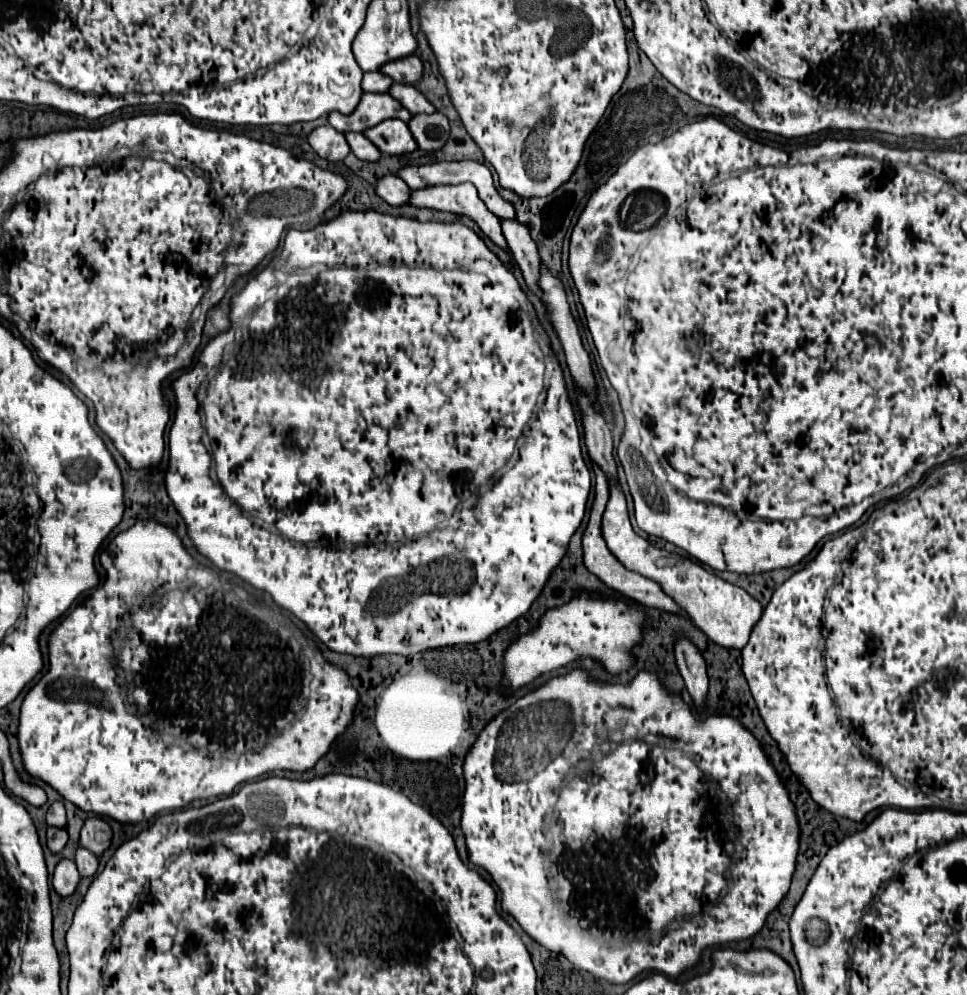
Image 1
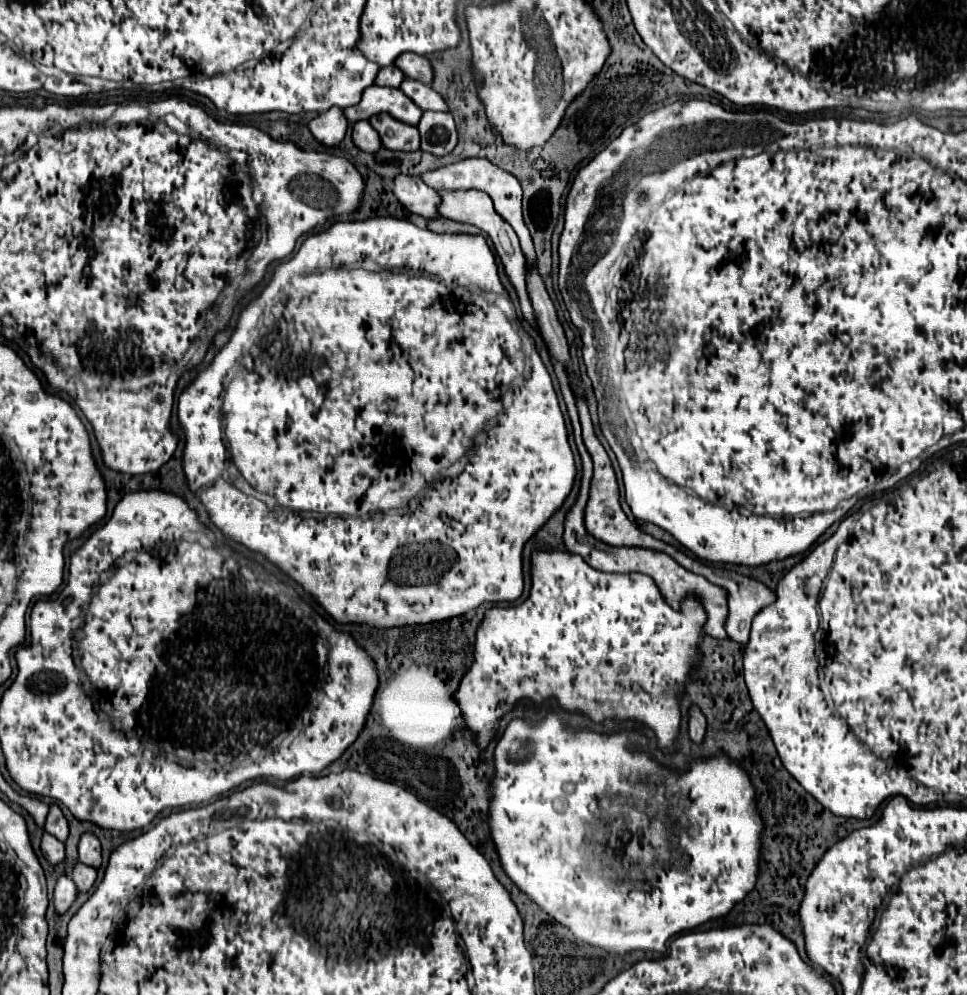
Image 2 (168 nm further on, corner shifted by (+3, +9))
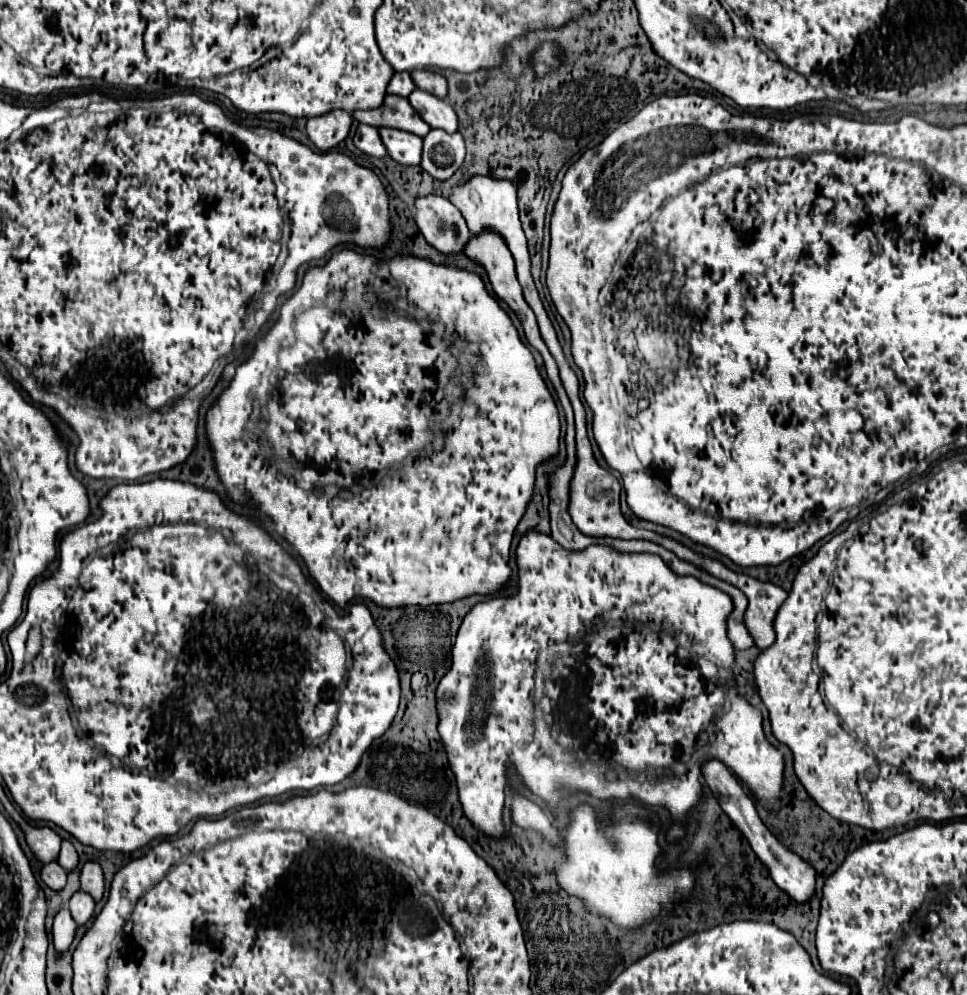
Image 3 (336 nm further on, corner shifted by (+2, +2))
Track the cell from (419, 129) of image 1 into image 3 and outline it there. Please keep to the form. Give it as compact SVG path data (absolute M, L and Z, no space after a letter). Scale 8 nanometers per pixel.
M433 128L423 138L421 166L437 180L447 180L461 166L465 158L465 144L459 132L447 134L445 130Z

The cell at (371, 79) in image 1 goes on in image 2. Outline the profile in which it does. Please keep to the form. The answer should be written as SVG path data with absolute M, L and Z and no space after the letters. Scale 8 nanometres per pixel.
M396 65L382 67L378 73L378 79L376 79L376 83L384 85L384 87L400 87L402 81L404 81L404 73Z

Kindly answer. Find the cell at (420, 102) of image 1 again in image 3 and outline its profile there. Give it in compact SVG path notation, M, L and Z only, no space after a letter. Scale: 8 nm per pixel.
M419 88L409 94L409 102L431 128L443 128L445 132L457 130L457 114L453 112L449 102Z

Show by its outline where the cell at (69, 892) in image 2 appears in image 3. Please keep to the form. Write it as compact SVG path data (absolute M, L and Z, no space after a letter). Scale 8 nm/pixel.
M61 908L53 920L53 944L57 952L65 952L69 948L75 936L75 928L77 926L75 926L75 920L71 918L71 912L67 908Z

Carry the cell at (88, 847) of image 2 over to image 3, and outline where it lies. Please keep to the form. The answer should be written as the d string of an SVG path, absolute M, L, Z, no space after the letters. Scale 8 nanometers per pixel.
M91 860L85 862L85 866L81 870L81 890L91 894L95 898L95 902L97 902L103 896L103 888L105 888L103 870L101 870L99 862L91 862Z

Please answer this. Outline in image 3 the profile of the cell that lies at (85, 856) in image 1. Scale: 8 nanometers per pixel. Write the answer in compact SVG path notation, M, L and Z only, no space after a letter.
M75 892L69 900L69 910L75 918L77 924L85 924L91 916L93 916L93 910L95 910L95 900L91 900L91 894L85 894L85 892Z

